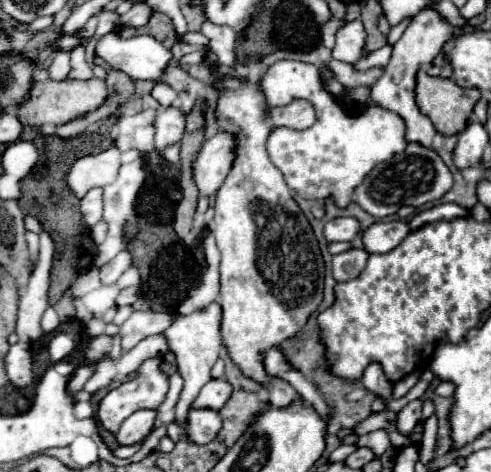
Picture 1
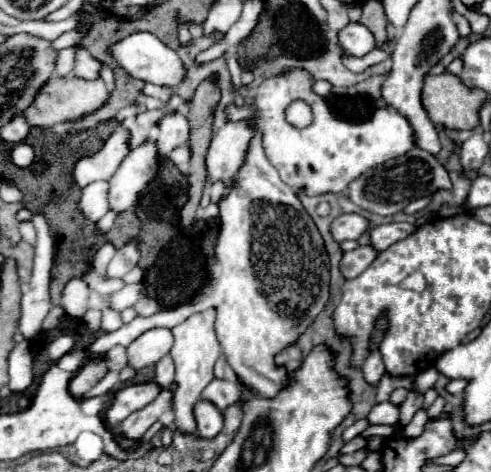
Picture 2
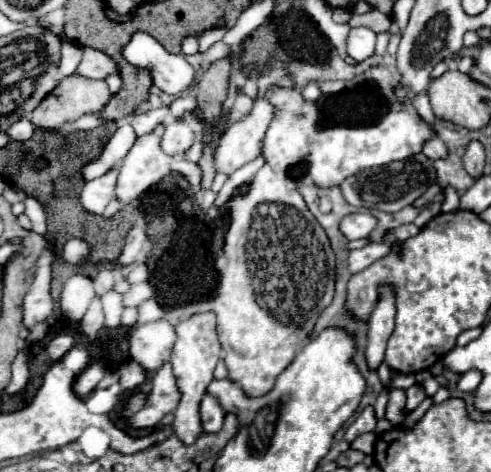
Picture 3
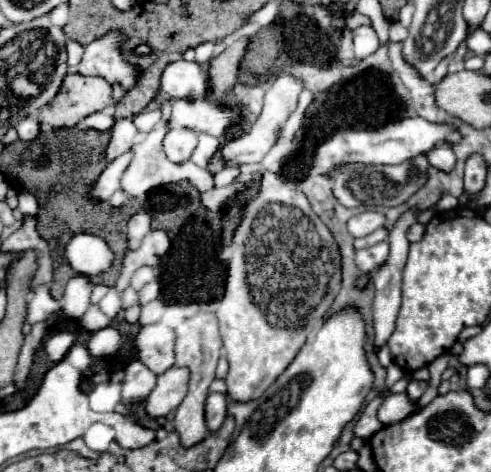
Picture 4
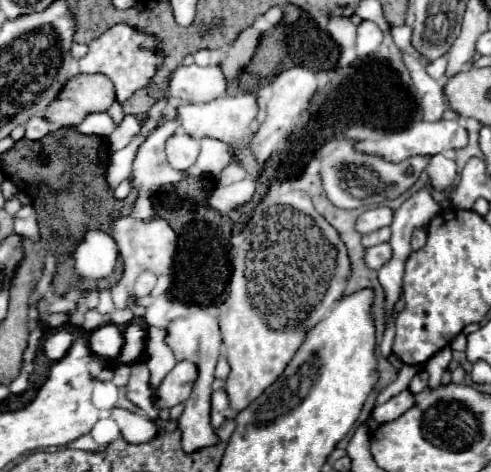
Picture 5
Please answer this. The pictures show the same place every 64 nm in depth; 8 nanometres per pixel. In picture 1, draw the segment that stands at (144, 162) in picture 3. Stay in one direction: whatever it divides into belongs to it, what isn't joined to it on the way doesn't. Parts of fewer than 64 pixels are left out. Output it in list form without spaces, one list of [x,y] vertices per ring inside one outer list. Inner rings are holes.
[[[138,154],[132,162],[122,164],[118,178],[104,188],[104,220],[108,222],[108,236],[98,246],[96,266],[104,266],[114,258],[126,244],[122,242],[124,224],[128,218],[134,218],[134,202],[138,190],[142,188],[146,178],[144,170],[144,154]]]

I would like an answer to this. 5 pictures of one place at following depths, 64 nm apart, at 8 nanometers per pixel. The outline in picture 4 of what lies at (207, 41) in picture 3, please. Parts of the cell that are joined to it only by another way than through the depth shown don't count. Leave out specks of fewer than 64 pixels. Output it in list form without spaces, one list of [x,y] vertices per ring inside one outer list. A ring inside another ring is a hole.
[[[210,42],[200,44],[200,46],[196,48],[196,62],[198,62],[198,64],[210,62],[210,60],[212,60],[212,52],[214,52],[214,44],[210,44]]]

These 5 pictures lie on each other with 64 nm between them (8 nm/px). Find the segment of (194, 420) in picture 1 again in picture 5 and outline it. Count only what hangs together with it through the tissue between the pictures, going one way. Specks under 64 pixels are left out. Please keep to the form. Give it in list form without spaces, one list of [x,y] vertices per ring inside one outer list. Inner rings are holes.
[[[220,388],[212,394],[212,426],[220,428],[226,422],[228,416],[230,416],[228,394],[224,392],[224,388]]]

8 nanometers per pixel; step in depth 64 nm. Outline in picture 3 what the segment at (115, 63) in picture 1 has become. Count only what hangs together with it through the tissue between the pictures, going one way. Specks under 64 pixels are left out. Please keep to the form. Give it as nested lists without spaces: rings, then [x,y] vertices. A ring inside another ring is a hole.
[[[136,32],[132,40],[124,46],[122,54],[136,68],[150,68],[154,84],[162,92],[180,96],[194,84],[196,94],[198,78],[194,66],[184,56],[174,56],[166,52],[150,34]]]

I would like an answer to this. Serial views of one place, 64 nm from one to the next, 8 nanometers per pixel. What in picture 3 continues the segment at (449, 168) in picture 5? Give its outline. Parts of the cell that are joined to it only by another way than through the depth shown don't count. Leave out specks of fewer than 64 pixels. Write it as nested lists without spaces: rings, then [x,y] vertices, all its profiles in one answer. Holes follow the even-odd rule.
[[[434,136],[432,140],[428,140],[422,152],[424,152],[430,160],[446,160],[446,158],[448,158],[448,148],[446,148],[446,144],[444,144],[438,136]]]

